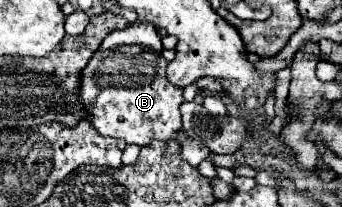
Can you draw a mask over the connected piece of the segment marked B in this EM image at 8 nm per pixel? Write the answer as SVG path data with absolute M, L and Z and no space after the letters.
M134 22L122 30L108 32L108 36L102 40L102 44L98 46L98 50L94 52L94 56L80 74L78 94L92 126L102 136L110 136L116 140L122 138L126 140L126 144L148 146L152 140L170 140L176 138L176 132L182 128L180 120L180 104L184 102L182 88L170 84L166 78L166 60L162 56L162 42L152 24Z

